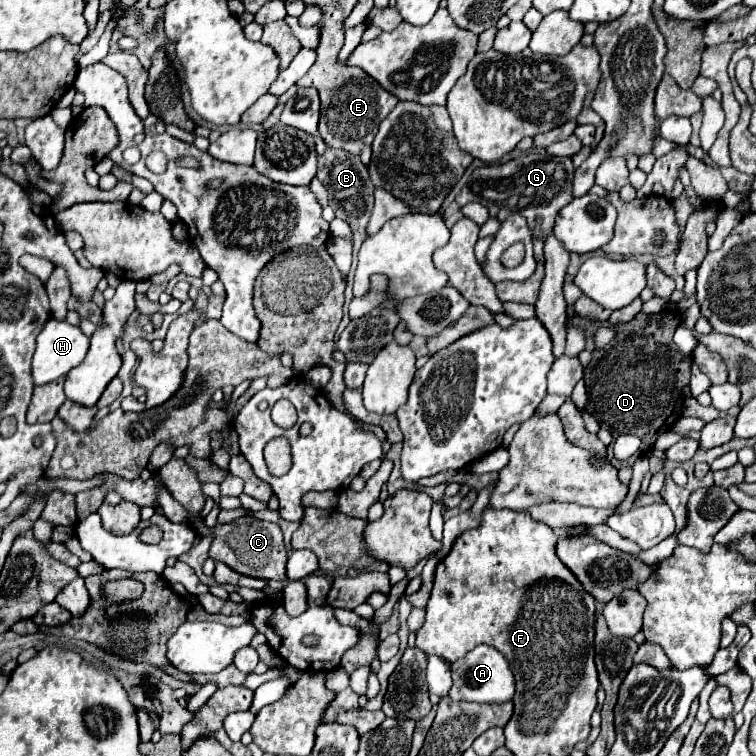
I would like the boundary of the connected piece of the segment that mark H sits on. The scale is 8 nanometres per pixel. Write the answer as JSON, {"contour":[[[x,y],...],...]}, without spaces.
{"contour":[[[50,318],[38,334],[32,358],[34,384],[48,384],[66,376],[84,360],[88,346],[90,340],[78,326],[70,326],[66,320],[58,322]]]}

